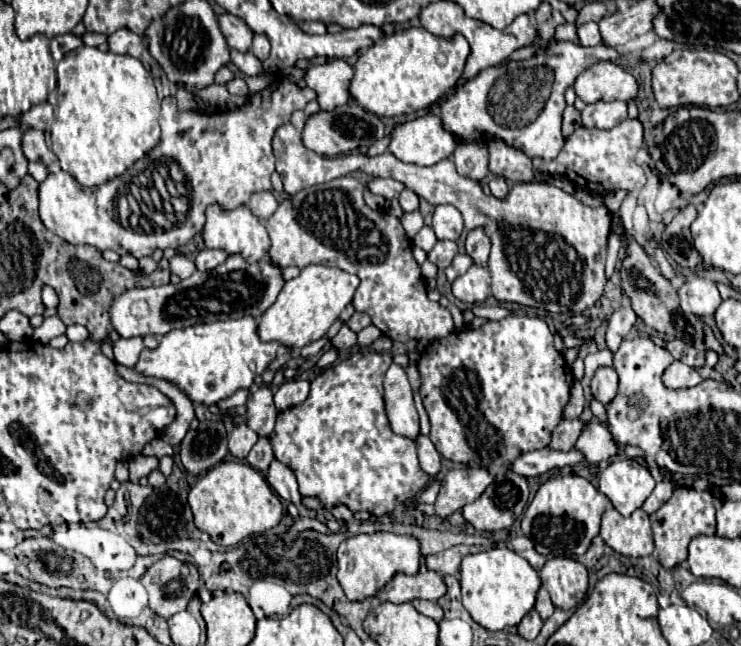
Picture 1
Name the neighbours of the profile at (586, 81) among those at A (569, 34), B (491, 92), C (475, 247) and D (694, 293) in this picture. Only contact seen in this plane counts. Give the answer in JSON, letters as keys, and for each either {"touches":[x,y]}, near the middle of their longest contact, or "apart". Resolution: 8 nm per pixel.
{"A":"apart","B":{"touches":[593,64]},"C":"apart","D":"apart"}

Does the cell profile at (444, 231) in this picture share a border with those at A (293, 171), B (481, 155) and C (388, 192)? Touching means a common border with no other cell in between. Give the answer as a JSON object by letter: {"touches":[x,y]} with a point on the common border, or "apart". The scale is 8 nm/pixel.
{"A":{"touches":[455,208]},"B":"apart","C":"apart"}

